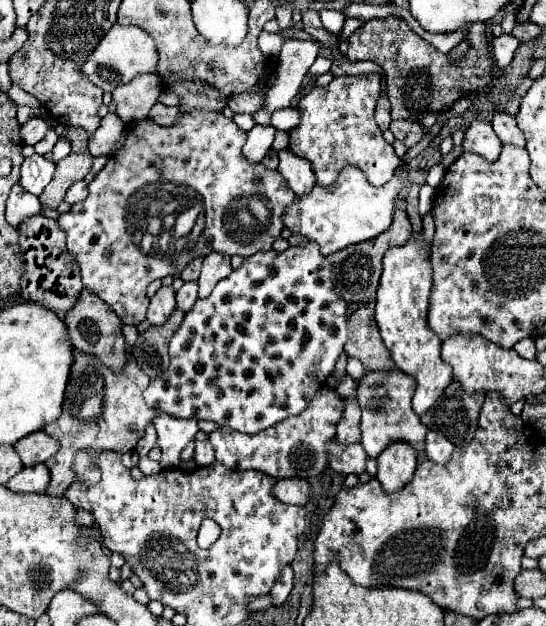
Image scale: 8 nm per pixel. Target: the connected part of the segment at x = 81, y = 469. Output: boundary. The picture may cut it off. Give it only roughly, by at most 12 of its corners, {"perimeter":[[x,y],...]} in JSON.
{"perimeter":[[81,449],[73,463],[75,479],[97,485],[101,469],[93,467],[99,453]]}

